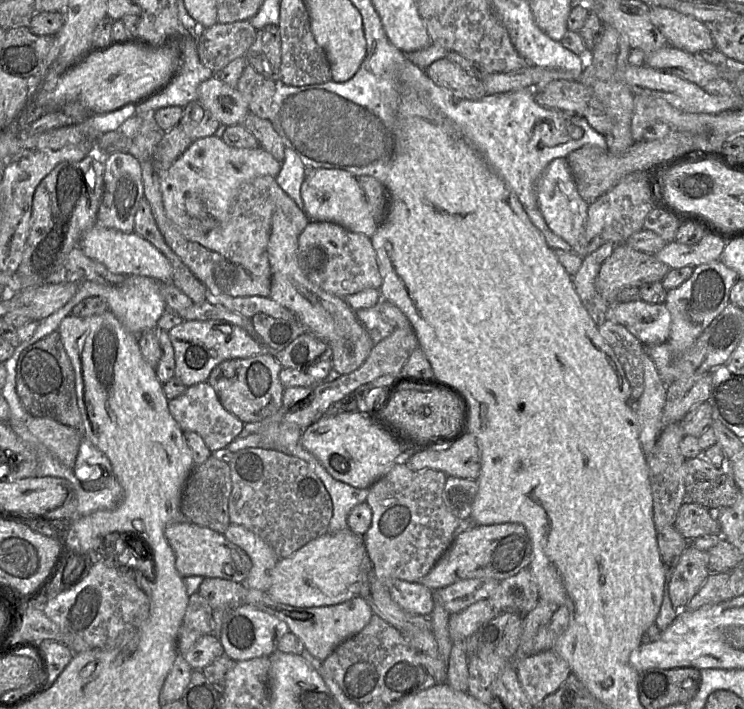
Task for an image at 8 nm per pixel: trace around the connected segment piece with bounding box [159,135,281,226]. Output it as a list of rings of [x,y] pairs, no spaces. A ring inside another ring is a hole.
[[[218,135],[198,139],[159,176],[165,213],[174,224],[184,226],[184,220],[188,219],[187,200],[193,202],[194,191],[199,191],[209,212],[225,221],[242,184],[259,176],[275,178],[280,168],[281,163],[260,146],[254,149],[230,147]]]

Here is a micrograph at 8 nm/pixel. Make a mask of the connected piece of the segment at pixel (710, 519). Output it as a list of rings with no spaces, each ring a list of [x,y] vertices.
[[[690,501],[680,506],[673,527],[688,542],[720,535],[720,525],[714,512]]]

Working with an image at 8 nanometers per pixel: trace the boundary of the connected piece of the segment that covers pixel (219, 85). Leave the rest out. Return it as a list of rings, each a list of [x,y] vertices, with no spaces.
[[[218,76],[199,86],[197,100],[219,121],[221,127],[242,124],[250,114],[248,103],[240,91],[223,83]]]

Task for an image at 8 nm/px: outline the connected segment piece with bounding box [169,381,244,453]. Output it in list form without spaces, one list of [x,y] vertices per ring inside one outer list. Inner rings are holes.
[[[208,381],[187,387],[182,395],[170,400],[169,411],[184,432],[190,431],[200,435],[211,453],[226,449],[244,426],[244,423],[223,407]]]

